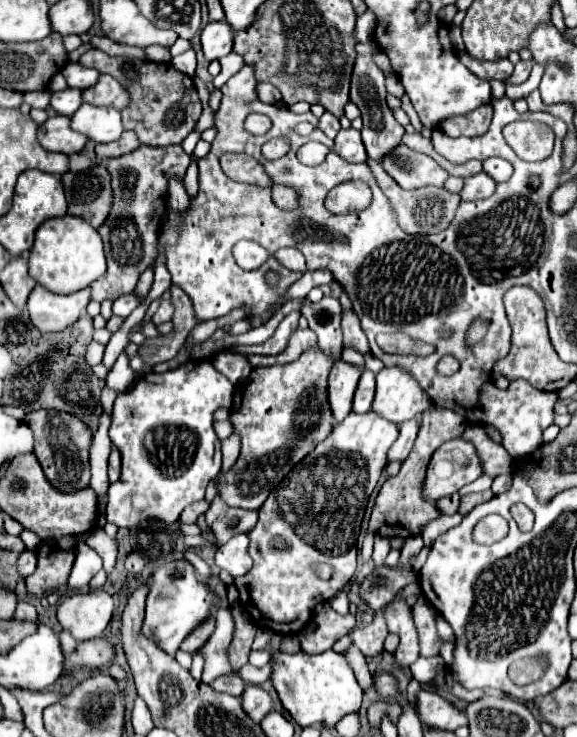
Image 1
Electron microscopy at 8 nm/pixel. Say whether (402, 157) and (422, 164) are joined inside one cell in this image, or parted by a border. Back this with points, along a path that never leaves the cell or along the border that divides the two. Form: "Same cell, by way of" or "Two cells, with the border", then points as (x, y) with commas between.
Same cell, by way of (413, 165)

